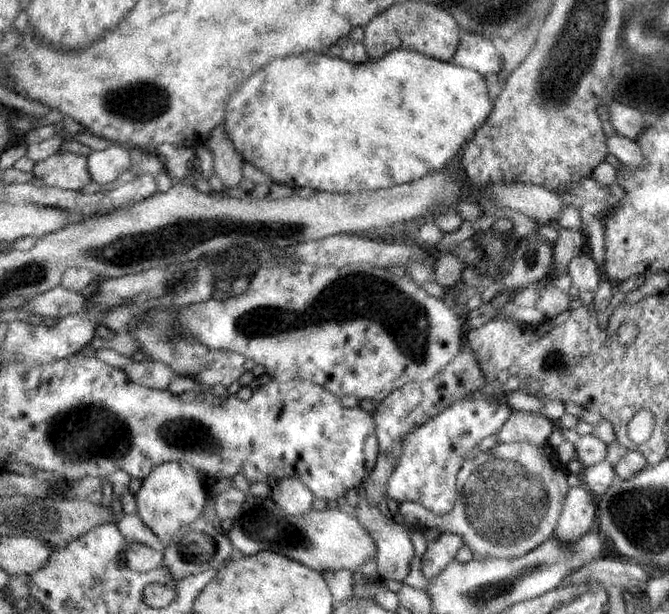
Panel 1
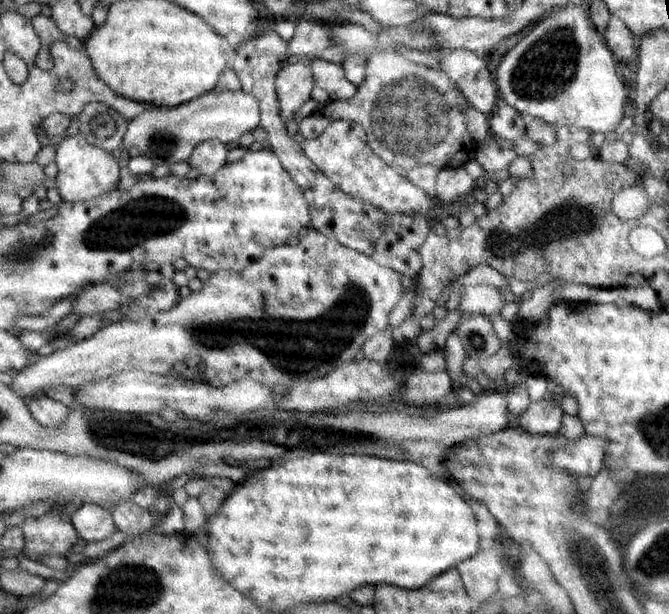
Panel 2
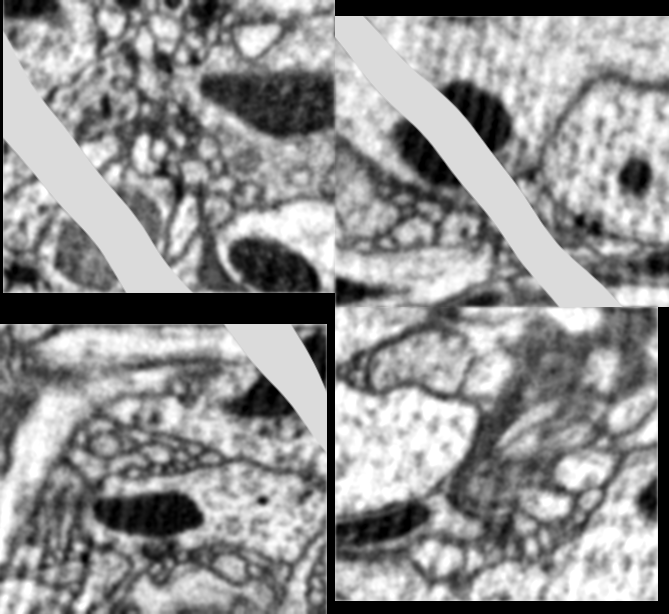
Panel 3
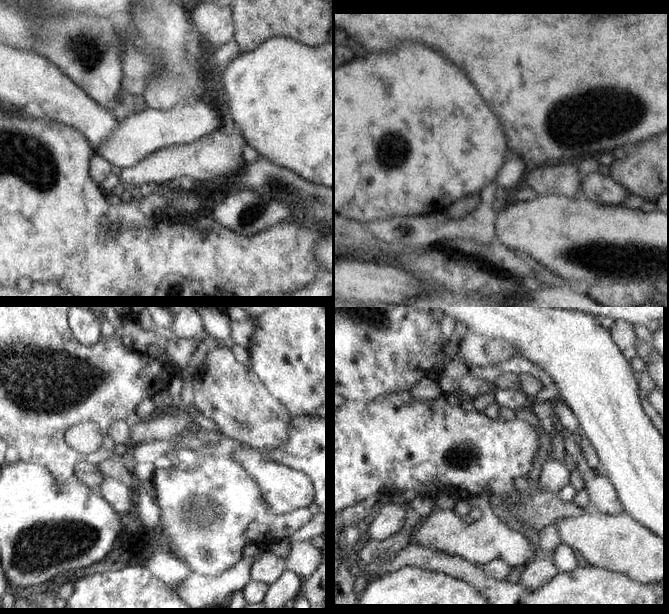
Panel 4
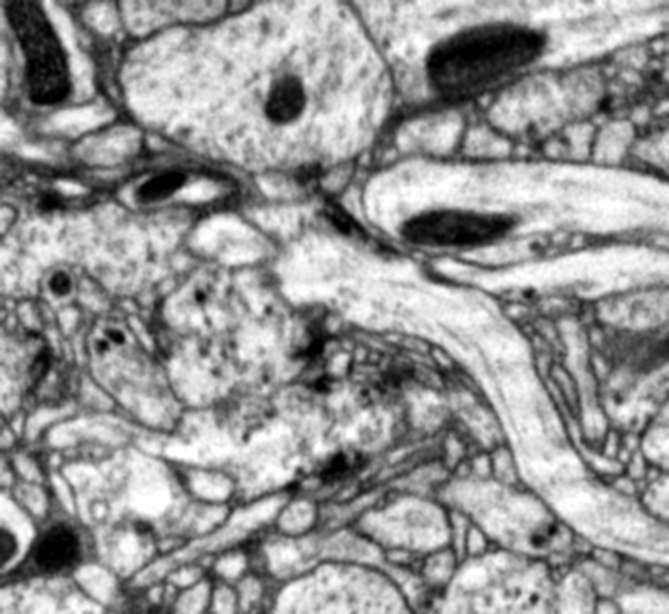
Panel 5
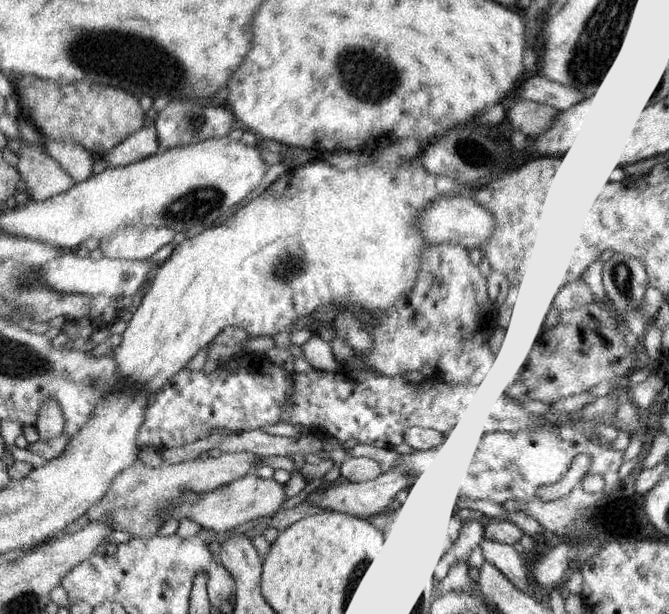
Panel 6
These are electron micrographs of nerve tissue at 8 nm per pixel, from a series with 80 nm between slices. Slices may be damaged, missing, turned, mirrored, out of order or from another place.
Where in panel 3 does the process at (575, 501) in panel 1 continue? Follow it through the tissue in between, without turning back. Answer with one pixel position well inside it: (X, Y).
(185, 274)

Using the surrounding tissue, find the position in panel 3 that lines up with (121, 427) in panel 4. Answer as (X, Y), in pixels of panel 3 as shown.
(205, 143)

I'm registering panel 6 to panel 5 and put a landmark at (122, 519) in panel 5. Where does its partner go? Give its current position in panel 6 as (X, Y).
(568, 488)

